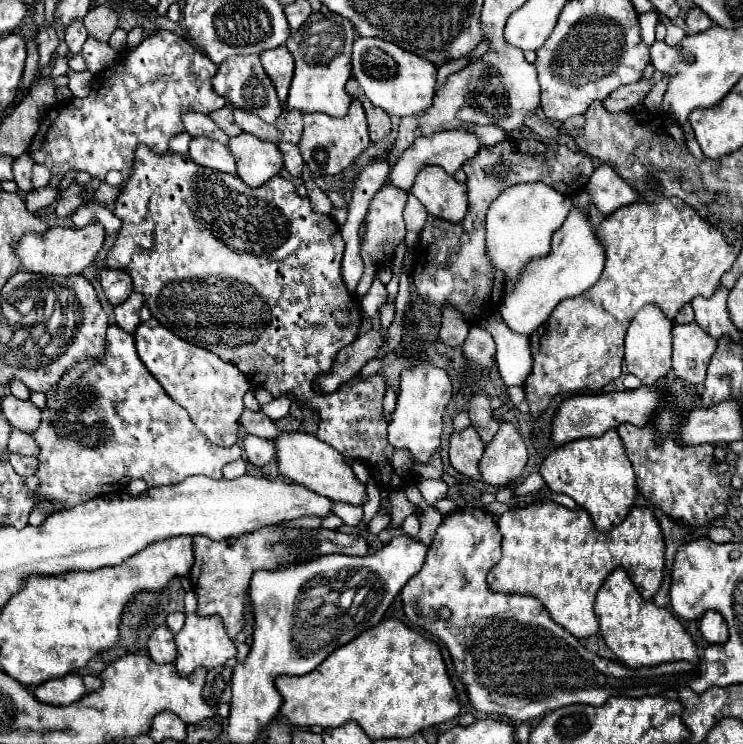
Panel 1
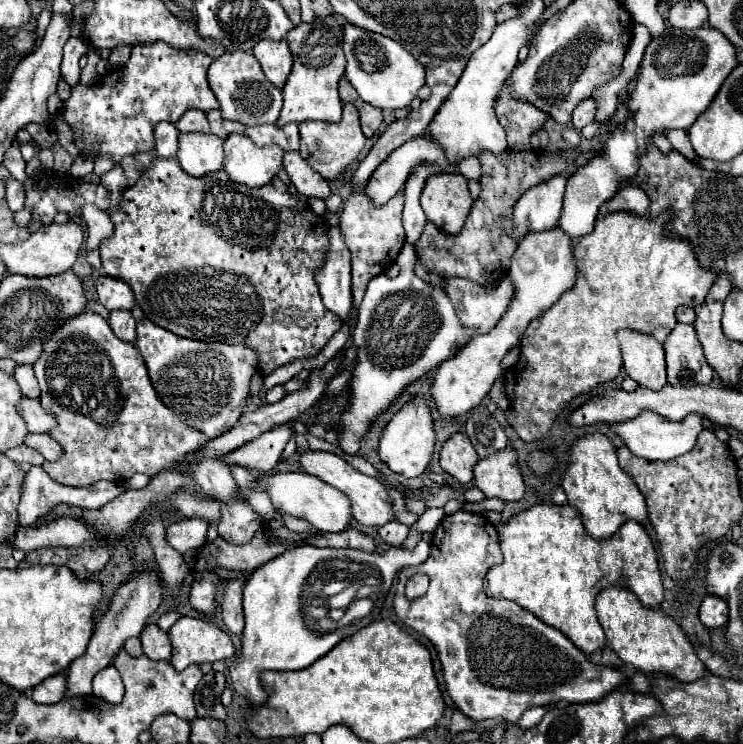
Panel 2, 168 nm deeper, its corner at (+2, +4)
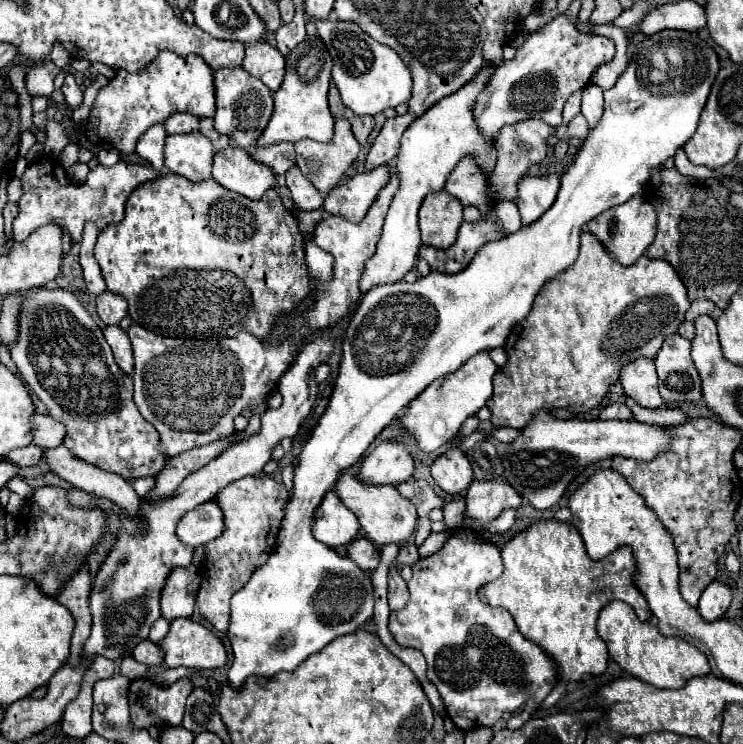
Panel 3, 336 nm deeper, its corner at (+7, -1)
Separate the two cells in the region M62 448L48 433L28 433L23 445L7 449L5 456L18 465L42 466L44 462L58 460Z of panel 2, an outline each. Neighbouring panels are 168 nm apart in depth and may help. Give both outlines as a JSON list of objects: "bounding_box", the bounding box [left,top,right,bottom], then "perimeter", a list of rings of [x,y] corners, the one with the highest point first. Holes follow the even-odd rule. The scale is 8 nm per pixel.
[{"bounding_box":[23,433,62,462],"perimeter":[[[28,433],[23,440],[23,445],[40,452],[48,462],[58,460],[58,456],[62,452],[59,443],[55,442],[48,433]]]},{"bounding_box":[5,445,45,467],"perimeter":[[[20,445],[15,446],[15,448],[7,449],[5,456],[13,460],[13,462],[18,465],[23,465],[27,463],[30,467],[32,466],[42,466],[45,461],[45,457],[42,456],[40,452],[34,450],[34,448],[29,448],[29,446]]]}]

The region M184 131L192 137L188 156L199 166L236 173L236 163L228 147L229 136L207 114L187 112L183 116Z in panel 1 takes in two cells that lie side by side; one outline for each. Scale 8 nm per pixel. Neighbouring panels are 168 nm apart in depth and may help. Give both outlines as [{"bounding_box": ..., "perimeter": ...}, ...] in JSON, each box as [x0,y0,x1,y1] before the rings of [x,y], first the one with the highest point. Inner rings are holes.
[{"bounding_box":[183,112,230,145],"perimeter":[[[187,112],[183,116],[183,125],[184,131],[192,138],[205,137],[220,144],[228,145],[230,137],[223,130],[220,130],[219,126],[207,114]]]},{"bounding_box":[189,137,236,174],"perimeter":[[[195,137],[189,143],[189,158],[211,170],[233,174],[236,173],[236,163],[228,145],[220,144],[205,137]]]}]

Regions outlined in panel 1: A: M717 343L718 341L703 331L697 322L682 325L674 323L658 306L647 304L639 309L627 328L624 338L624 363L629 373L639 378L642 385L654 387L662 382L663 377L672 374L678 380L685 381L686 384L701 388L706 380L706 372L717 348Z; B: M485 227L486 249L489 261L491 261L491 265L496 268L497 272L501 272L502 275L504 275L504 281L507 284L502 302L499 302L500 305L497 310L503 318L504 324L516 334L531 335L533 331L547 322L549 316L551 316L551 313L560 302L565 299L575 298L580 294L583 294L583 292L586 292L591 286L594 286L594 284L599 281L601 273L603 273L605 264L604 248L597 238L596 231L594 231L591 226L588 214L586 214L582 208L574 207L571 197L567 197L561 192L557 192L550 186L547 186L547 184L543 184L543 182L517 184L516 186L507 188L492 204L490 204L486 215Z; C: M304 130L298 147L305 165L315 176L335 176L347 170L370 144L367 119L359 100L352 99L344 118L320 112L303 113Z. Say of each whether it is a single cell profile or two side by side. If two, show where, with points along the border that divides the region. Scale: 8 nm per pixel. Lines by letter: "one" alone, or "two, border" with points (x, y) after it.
A: two, border (674, 323), (671, 330), (671, 373)
B: two, border (574, 207), (552, 234), (548, 252), (545, 255), (532, 258), (507, 286)
C: one

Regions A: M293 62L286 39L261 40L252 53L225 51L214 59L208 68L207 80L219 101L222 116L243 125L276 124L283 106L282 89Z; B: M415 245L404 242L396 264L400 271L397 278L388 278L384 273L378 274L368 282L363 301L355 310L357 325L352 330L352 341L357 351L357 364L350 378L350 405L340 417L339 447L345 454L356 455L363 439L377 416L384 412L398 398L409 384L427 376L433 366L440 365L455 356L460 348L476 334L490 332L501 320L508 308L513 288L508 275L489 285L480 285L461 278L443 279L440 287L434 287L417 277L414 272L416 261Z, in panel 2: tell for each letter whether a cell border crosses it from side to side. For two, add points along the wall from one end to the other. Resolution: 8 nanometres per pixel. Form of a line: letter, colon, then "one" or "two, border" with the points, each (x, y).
A: two, border (253, 53), (264, 75), (281, 90)
B: one

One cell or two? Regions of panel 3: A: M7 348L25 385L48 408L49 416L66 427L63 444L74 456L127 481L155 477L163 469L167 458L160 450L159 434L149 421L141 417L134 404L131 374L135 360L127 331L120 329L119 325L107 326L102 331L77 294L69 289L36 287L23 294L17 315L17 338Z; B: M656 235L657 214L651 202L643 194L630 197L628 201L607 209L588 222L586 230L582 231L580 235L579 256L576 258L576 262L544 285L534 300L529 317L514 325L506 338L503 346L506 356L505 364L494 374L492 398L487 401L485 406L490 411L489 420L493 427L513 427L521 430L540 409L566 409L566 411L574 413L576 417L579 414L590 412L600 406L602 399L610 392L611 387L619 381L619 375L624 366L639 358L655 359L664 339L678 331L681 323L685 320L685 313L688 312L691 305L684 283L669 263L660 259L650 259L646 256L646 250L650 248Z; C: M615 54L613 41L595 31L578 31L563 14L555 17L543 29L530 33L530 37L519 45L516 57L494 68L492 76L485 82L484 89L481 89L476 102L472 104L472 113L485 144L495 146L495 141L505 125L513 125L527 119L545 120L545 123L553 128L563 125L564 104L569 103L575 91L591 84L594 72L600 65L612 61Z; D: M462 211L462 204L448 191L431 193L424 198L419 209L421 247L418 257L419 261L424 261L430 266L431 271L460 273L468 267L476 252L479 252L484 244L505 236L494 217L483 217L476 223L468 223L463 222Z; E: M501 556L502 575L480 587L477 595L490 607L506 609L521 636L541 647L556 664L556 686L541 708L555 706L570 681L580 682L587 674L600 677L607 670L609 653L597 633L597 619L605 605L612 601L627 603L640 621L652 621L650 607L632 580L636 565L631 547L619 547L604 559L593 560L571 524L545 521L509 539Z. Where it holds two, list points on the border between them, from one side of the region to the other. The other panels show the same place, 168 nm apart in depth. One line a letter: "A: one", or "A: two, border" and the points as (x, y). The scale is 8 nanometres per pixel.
A: two, border (103, 331), (103, 337), (111, 350), (115, 364), (124, 373), (130, 375)
B: two, border (585, 230), (591, 232), (597, 238), (611, 258), (624, 266), (645, 255)
C: one
D: two, border (463, 222), (457, 230), (455, 241), (450, 246), (421, 246)
E: one

